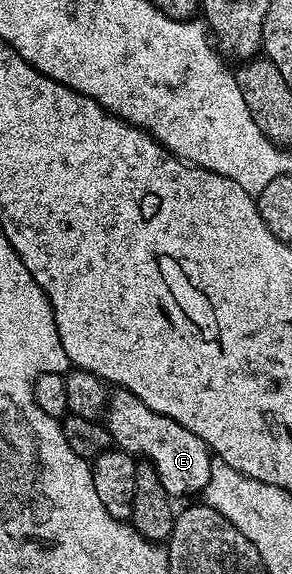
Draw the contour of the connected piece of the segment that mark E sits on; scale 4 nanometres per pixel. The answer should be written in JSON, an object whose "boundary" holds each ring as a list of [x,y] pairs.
{"boundary":[[[115,389],[106,404],[104,425],[117,449],[153,464],[156,476],[160,476],[164,484],[164,492],[168,492],[171,499],[190,500],[193,494],[201,495],[205,491],[215,459],[204,440],[200,440],[196,432],[188,432],[184,424],[176,424],[168,416],[152,412],[152,408],[148,408],[144,400],[132,396],[132,392]]]}

